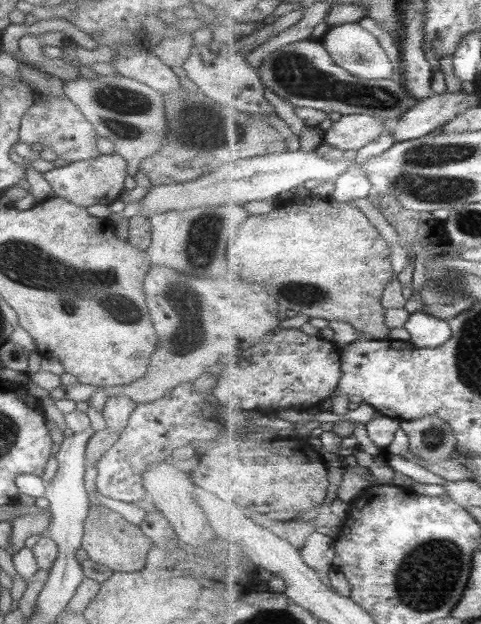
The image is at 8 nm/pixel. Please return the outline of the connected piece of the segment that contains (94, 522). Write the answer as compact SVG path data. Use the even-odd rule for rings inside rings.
M97 502L90 507L84 518L81 549L86 552L88 559L108 567L112 572L140 571L145 566L151 545L151 540L141 532L139 526L124 520L123 516Z

